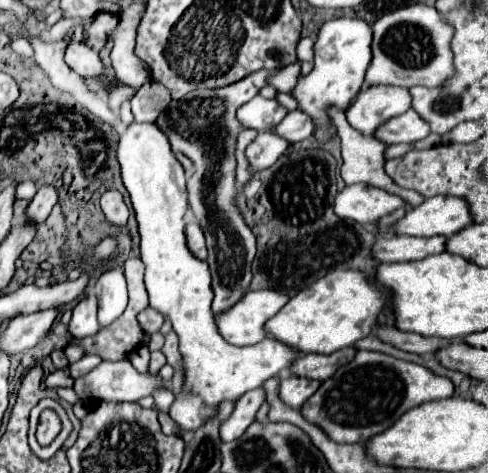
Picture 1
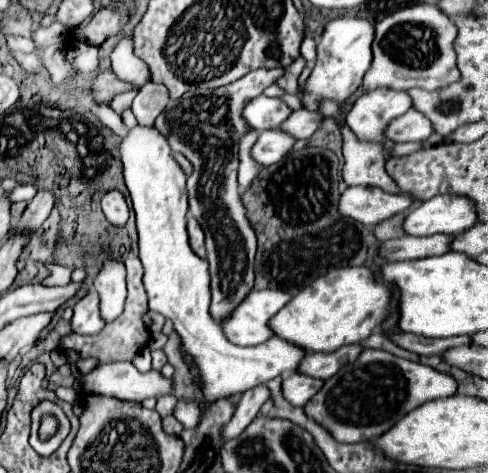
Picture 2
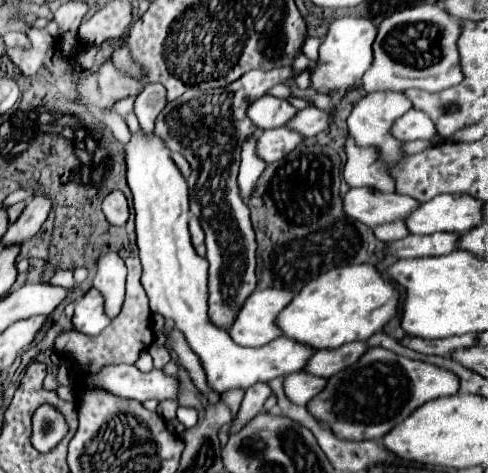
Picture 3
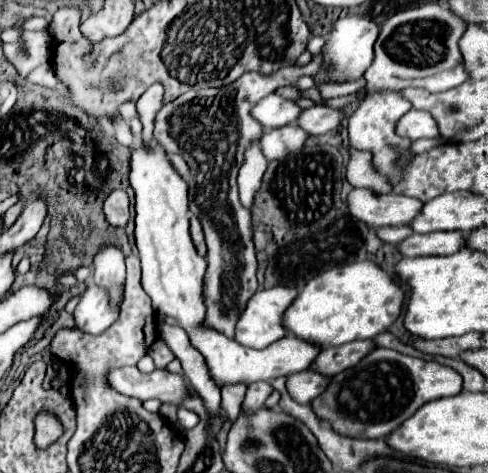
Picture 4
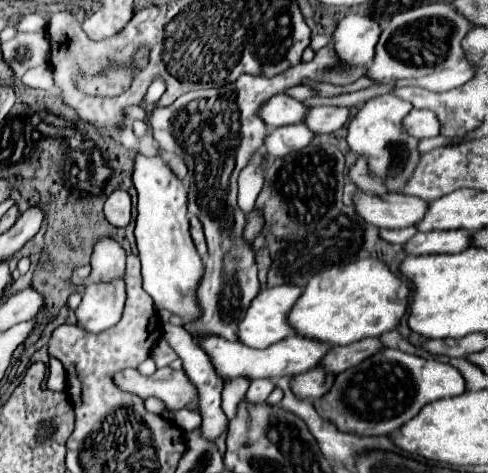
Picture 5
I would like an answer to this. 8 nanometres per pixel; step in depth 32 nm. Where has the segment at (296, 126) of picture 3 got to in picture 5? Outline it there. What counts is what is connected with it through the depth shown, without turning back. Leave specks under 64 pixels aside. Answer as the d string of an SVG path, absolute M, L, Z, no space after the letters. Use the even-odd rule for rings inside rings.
M314 106L308 110L302 124L306 124L314 134L328 134L344 126L350 118L348 108L334 108L334 106Z

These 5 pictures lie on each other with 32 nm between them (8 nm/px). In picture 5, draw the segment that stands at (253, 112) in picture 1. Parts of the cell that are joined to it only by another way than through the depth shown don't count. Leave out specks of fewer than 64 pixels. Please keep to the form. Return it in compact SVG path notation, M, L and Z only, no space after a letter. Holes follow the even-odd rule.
M274 94L262 102L256 114L268 128L280 128L300 122L300 116L304 116L304 112L308 112L308 108L302 102L292 100L284 94Z

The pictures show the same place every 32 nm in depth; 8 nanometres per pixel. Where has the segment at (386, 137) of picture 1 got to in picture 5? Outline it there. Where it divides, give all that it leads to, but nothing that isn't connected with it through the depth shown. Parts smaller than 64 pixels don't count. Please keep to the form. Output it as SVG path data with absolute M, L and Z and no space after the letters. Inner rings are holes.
M412 110L404 120L402 120L402 130L414 138L432 138L440 134L440 122L436 120L434 112L428 110Z

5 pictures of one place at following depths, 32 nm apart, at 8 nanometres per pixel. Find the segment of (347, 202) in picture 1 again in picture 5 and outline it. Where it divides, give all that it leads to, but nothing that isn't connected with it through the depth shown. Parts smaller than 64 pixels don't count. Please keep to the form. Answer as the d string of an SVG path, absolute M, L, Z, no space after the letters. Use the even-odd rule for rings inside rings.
M358 190L352 196L354 212L376 228L406 228L414 226L420 216L424 216L426 202L416 196L404 194L384 194L372 196Z

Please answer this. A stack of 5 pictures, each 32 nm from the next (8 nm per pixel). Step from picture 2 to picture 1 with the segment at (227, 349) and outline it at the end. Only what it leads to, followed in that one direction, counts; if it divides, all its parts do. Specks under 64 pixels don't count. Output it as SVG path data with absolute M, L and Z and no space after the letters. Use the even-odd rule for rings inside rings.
M142 122L142 124L130 124L118 140L118 150L116 150L118 162L120 162L120 174L122 182L130 194L132 206L136 210L136 220L140 226L140 252L142 252L142 262L146 264L146 290L150 294L150 306L164 312L172 326L174 332L178 334L178 350L182 356L182 370L184 370L184 386L182 392L174 398L168 416L176 422L180 434L198 430L204 426L208 420L212 420L218 414L220 402L236 402L244 392L260 388L268 376L278 376L282 370L286 372L288 364L298 356L296 352L284 348L280 342L274 342L272 338L262 340L260 344L252 346L232 346L228 344L220 332L216 332L216 322L214 314L210 310L214 292L210 286L210 270L208 264L202 260L196 260L186 246L186 234L184 234L184 216L188 210L188 192L186 192L186 178L184 178L184 168L176 160L176 156L170 150L168 136L158 128L156 122Z

